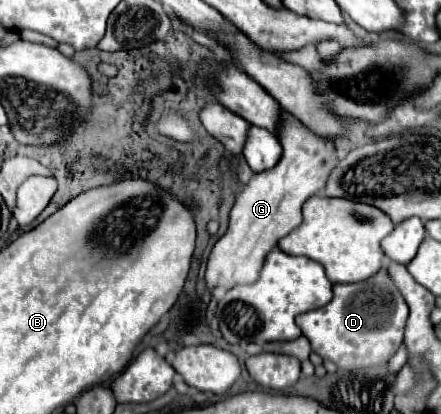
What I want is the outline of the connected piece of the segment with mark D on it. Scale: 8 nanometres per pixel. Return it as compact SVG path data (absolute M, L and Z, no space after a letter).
M386 268L374 278L356 284L334 284L334 298L316 310L296 318L302 334L310 340L312 350L322 358L332 360L342 370L360 370L386 364L398 350L404 338L408 304L394 286Z

